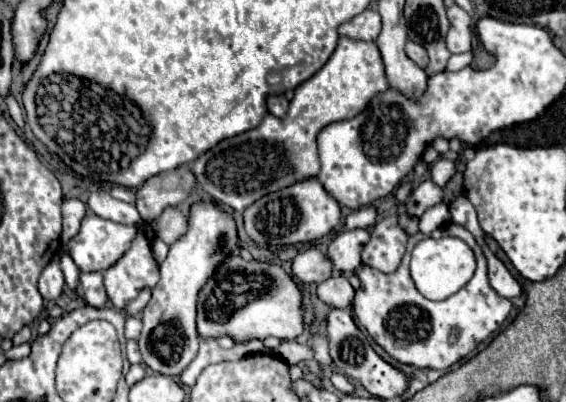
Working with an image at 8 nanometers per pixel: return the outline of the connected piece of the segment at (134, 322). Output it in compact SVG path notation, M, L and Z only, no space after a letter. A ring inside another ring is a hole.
M127 317L125 323L125 339L137 339L141 333L141 319L139 317Z

